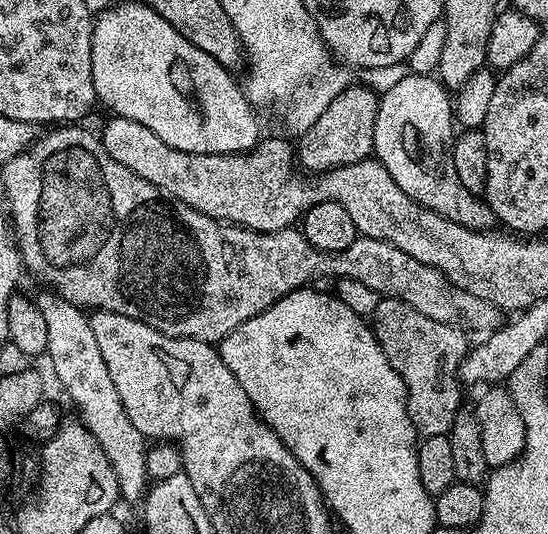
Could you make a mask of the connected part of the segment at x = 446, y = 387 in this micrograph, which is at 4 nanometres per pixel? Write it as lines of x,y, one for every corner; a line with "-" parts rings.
382,297
379,300
372,314
372,328
378,346
384,351
388,363
392,363
392,371
396,371
396,375
400,375
400,379
404,381
406,410
419,438
449,434
459,409
464,405
462,401
464,389
460,384
458,368
468,352
467,334
448,323
436,323
436,319
428,319
428,315
420,315
416,307
408,307
408,303
395,297

